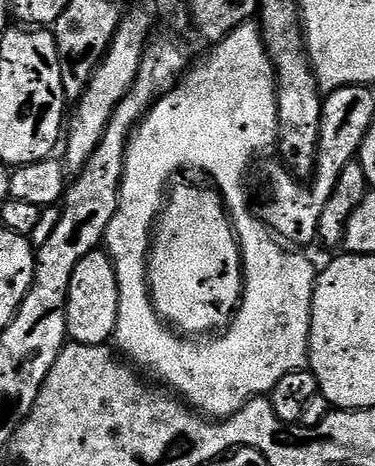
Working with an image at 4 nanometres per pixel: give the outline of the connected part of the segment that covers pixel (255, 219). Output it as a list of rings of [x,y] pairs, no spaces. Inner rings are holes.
[[[252,21],[244,23],[209,51],[212,52],[209,53],[208,59],[202,60],[196,68],[193,66],[179,80],[178,85],[172,88],[169,95],[163,95],[148,110],[148,114],[141,119],[128,139],[124,172],[120,182],[120,204],[106,229],[102,247],[108,252],[114,265],[114,273],[118,277],[115,350],[141,372],[149,371],[150,374],[157,375],[161,379],[159,382],[175,392],[193,411],[201,416],[223,421],[238,413],[238,409],[242,409],[242,405],[246,405],[251,399],[271,393],[274,385],[278,385],[278,381],[282,381],[286,373],[303,371],[308,367],[312,294],[316,288],[318,267],[304,256],[307,254],[303,250],[285,246],[276,232],[265,225],[254,207],[248,204],[248,187],[244,184],[248,166],[255,155],[262,154],[267,147],[275,148],[280,124],[276,100],[276,71],[272,67],[272,59],[268,56],[264,42],[260,39],[257,24]],[[183,167],[197,167],[198,170],[205,171],[210,178],[216,179],[214,187],[228,208],[228,218],[232,220],[232,228],[236,230],[236,240],[240,243],[240,260],[244,266],[244,293],[240,297],[236,314],[232,316],[232,322],[223,333],[200,342],[192,337],[170,333],[168,324],[154,309],[152,295],[148,292],[148,252],[152,232],[156,220],[160,218],[160,212],[164,209],[168,178]]]

